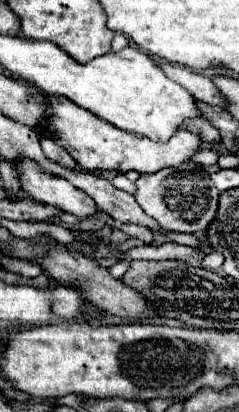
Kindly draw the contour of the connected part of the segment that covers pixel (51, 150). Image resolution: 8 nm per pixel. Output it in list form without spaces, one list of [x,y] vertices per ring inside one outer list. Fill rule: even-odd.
[[[41,137],[41,147],[43,147],[43,153],[55,161],[55,163],[63,163],[65,167],[73,169],[73,167],[79,167],[75,163],[75,159],[71,159],[71,155],[67,155],[67,149],[65,147],[59,147],[59,143],[55,143],[55,139],[47,139],[47,137]]]

